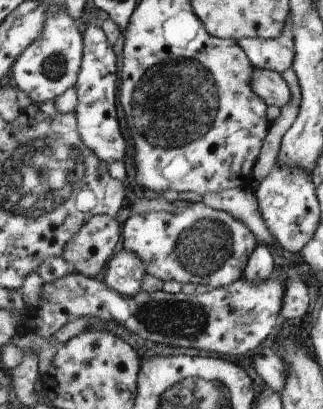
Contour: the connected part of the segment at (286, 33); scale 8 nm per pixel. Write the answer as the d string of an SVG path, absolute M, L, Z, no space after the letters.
M290 16L284 28L276 38L247 37L237 43L246 50L246 56L252 66L260 69L273 70L283 73L292 69L294 64L294 46L292 34L292 20Z

